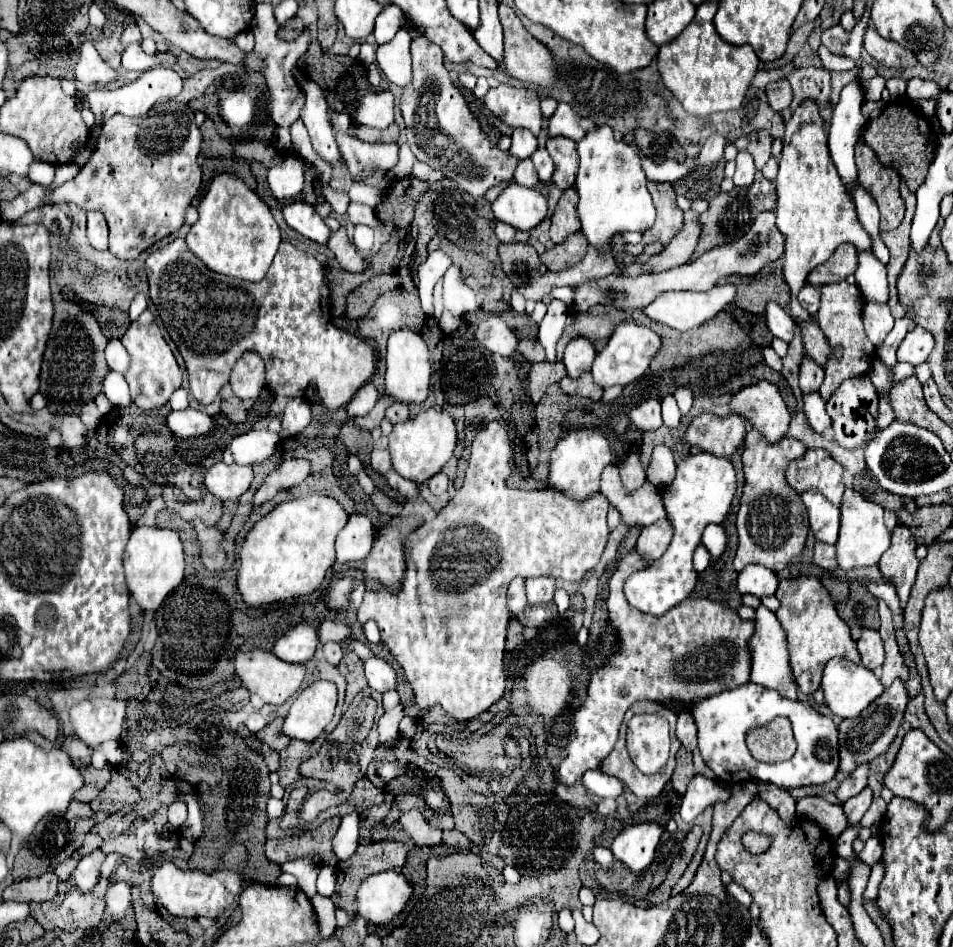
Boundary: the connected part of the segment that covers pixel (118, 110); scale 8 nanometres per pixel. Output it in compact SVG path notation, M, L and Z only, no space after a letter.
M157 66L157 68L151 68L147 70L145 74L139 76L139 82L127 82L119 88L113 88L113 90L107 90L107 88L97 88L97 90L89 90L85 94L85 102L89 102L97 122L95 126L91 128L91 132L103 124L107 118L111 118L113 114L125 114L125 116L143 116L151 110L151 106L155 106L157 102L161 100L171 100L175 98L179 92L183 90L183 78L173 70L173 68L163 68L163 66Z

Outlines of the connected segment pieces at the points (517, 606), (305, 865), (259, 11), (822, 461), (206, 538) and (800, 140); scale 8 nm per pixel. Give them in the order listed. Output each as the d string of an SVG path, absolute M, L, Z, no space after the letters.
M515 578L509 584L507 590L507 608L513 616L517 616L519 612L523 612L527 606L527 598L525 598L525 580L523 578Z
M303 858L303 860L291 860L291 862L285 862L281 864L281 870L283 872L289 872L297 878L297 886L311 898L315 894L315 880L317 880L317 874L319 874L319 866L315 866L311 860Z
M257 4L255 6L255 18L251 22L251 30L255 34L255 50L259 52L259 56L265 60L265 78L267 78L267 86L271 92L271 118L277 126L289 128L295 120L299 120L299 112L303 108L303 90L299 88L297 80L293 78L293 70L297 60L305 54L307 46L309 46L309 32L303 30L301 36L293 42L283 42L277 38L275 34L275 16L273 16L273 8L269 4Z
M807 450L803 458L791 462L787 468L787 482L799 494L815 488L833 506L841 506L841 496L845 490L843 468L825 450Z
M199 520L193 522L195 530L197 530L197 536L199 536L199 544L201 544L201 558L203 558L203 564L209 568L209 570L223 570L225 562L227 562L227 556L225 556L225 550L221 548L221 540L223 535L217 528L207 528L203 526Z
M811 98L803 100L799 108L793 112L789 122L785 124L783 152L779 162L779 174L775 178L777 184L777 228L785 234L785 254L783 254L783 276L791 286L791 304L789 314L795 320L809 322L811 314L807 314L801 304L795 300L797 292L803 288L807 274L825 262L839 244L851 242L859 250L873 250L871 236L863 230L853 198L847 194L843 180L831 162L827 150L827 130L825 122L819 114L819 104Z

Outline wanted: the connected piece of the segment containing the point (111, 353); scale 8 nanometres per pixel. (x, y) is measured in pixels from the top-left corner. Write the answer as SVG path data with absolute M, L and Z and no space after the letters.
M109 340L107 348L105 348L105 358L107 358L109 368L115 370L115 372L119 372L119 374L125 374L127 366L131 364L129 354L127 354L125 346L119 340Z

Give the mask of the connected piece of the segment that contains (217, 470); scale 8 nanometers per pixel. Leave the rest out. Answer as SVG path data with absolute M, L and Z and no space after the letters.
M225 462L213 464L205 472L205 488L219 500L239 500L251 486L253 470L251 466L227 466Z

